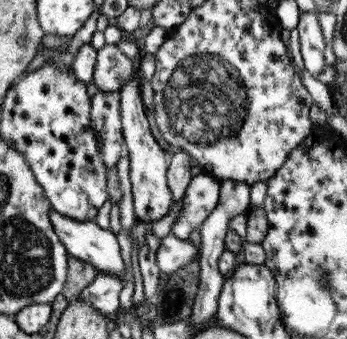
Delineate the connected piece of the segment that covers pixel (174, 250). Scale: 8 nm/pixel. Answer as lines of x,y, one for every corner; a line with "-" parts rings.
174,234
161,238
160,247
156,252
159,269
170,274
176,272
181,266
188,264
199,256
199,240
197,238
184,242

